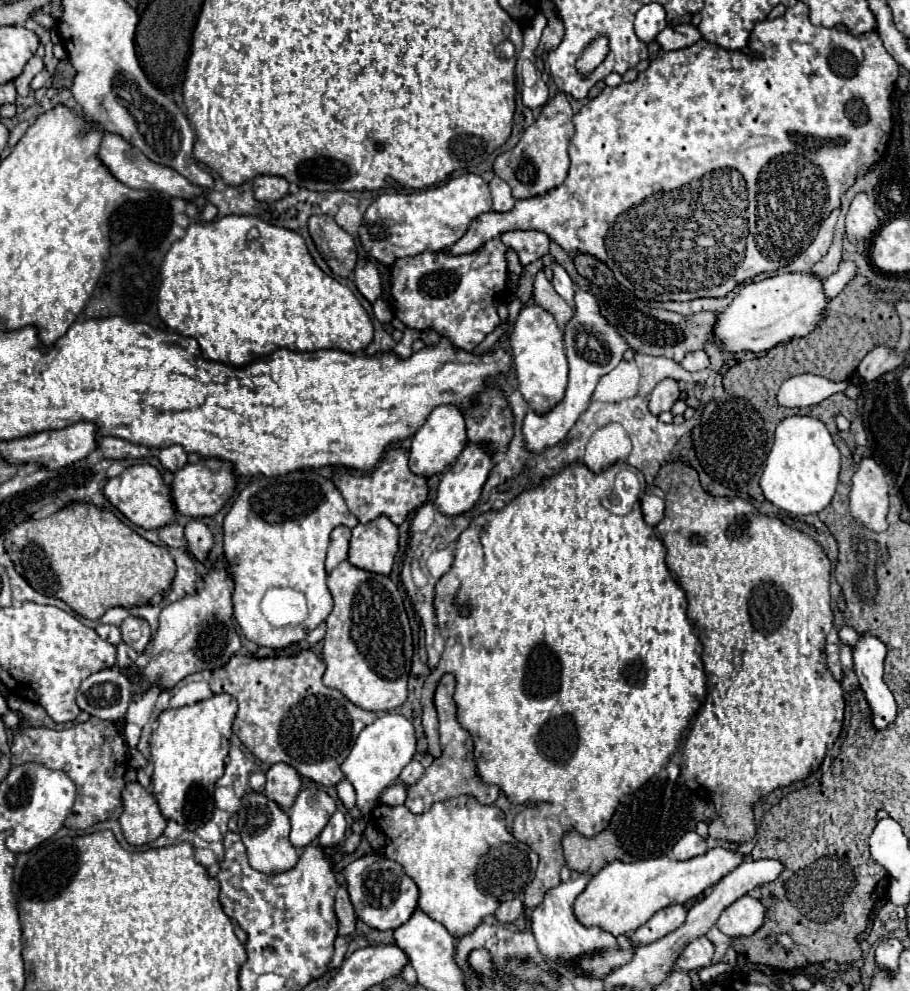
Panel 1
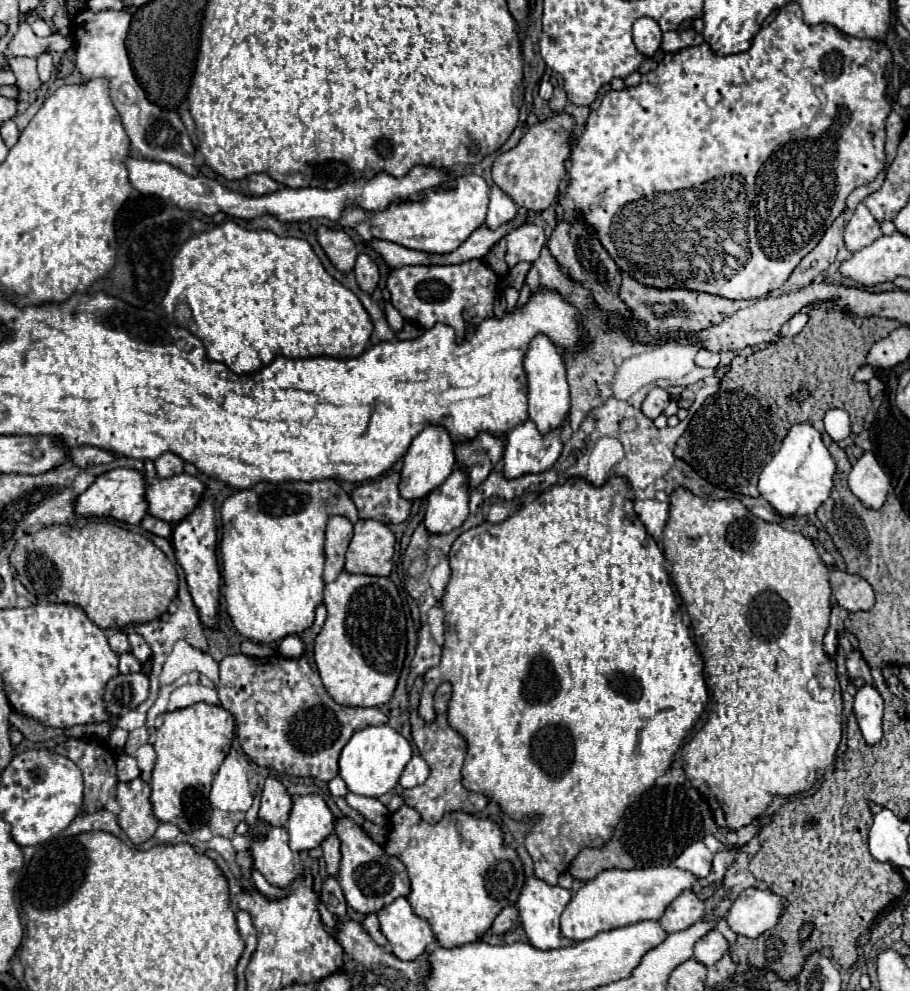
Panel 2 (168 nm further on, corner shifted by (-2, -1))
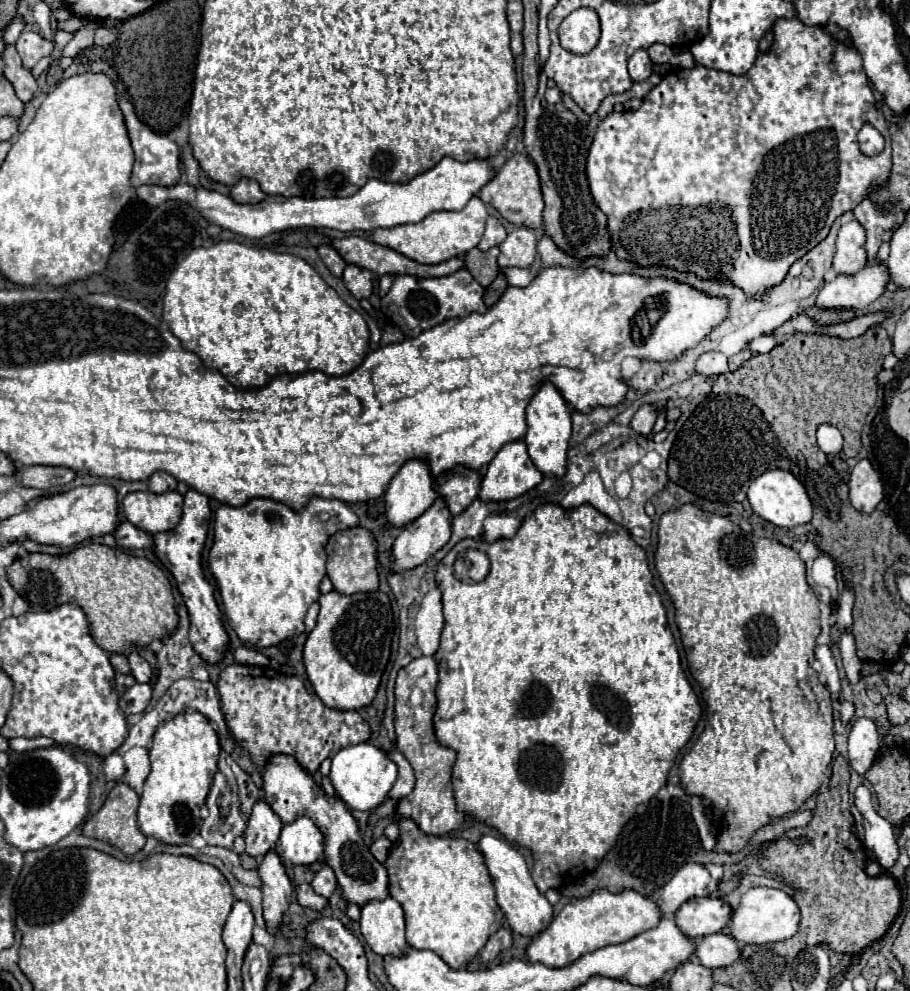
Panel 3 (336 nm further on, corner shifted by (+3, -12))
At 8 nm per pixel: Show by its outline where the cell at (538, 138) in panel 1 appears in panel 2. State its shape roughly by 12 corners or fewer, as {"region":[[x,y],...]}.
{"region":[[559,113],[497,155],[493,183],[527,211],[567,179],[575,119]]}

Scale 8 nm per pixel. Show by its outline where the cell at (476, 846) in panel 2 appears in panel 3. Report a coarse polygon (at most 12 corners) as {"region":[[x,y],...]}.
{"region":[[412,820],[384,866],[406,940],[450,968],[502,926],[484,854]]}

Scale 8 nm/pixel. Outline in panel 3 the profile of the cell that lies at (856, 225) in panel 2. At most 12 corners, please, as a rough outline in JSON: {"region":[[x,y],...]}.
{"region":[[858,220],[838,232],[834,270],[866,266],[866,230]]}

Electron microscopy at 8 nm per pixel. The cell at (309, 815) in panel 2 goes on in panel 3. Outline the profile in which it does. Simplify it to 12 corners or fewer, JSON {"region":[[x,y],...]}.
{"region":[[310,818],[282,828],[280,852],[296,866],[324,860],[324,836]]}

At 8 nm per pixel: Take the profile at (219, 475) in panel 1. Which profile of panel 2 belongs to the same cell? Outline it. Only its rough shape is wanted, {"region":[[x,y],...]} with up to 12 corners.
{"region":[[187,473],[145,489],[149,513],[179,523],[205,483]]}

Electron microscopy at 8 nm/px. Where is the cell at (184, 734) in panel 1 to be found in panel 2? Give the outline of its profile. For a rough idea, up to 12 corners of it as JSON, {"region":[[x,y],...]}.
{"region":[[219,705],[165,713],[151,805],[183,833],[209,823],[235,719]]}

